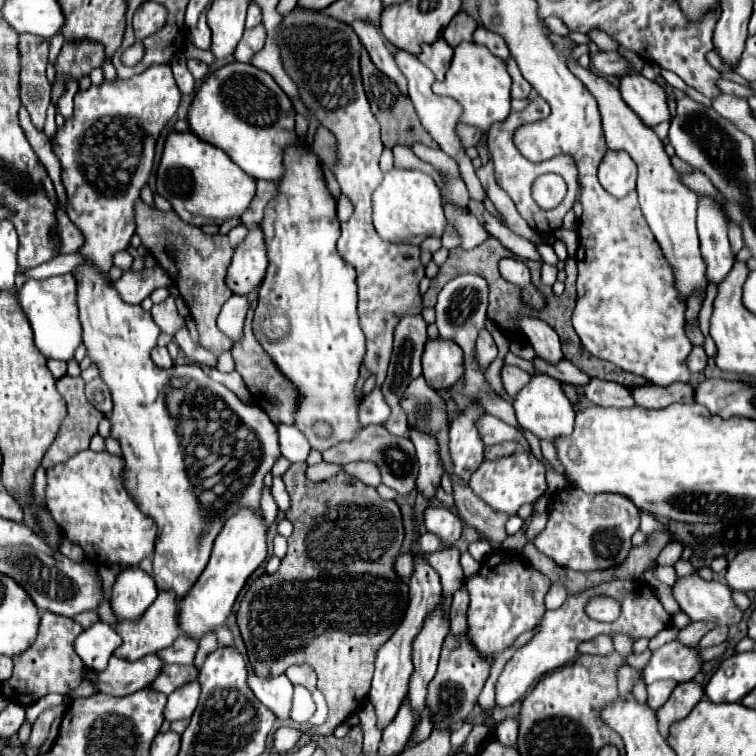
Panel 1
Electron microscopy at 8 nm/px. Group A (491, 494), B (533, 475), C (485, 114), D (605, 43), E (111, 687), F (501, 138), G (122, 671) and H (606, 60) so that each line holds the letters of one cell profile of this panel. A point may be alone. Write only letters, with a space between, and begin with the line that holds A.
A B
C
D
E G
F
H

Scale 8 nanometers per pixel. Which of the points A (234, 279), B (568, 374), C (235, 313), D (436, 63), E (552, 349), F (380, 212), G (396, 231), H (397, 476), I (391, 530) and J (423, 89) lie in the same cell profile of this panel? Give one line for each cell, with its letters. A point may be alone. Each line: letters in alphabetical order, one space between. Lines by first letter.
A
B
C
D
E
F G
H
I
J

